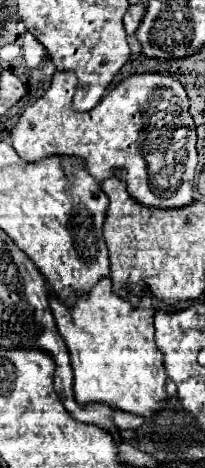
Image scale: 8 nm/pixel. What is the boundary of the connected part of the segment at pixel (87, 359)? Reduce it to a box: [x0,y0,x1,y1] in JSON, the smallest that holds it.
[50,278,168,420]

